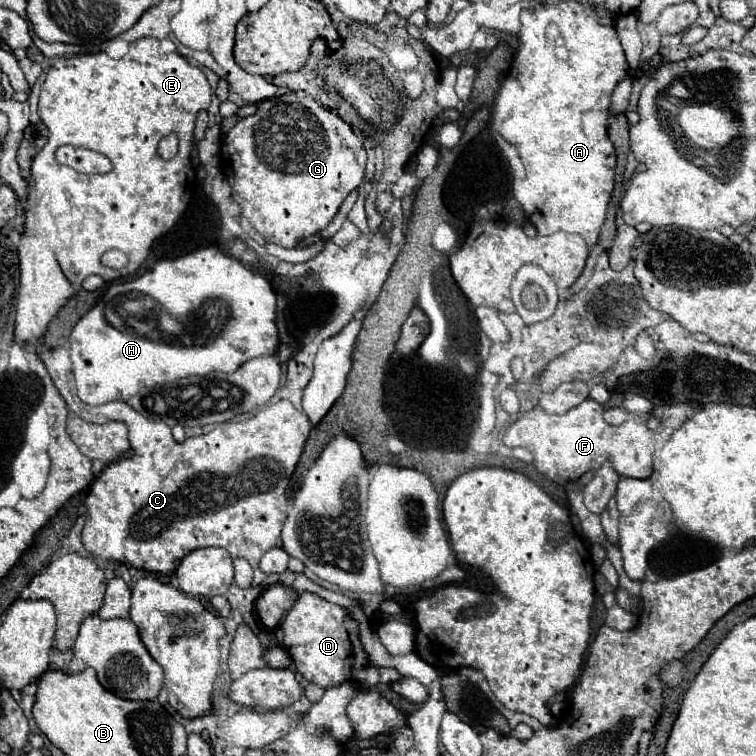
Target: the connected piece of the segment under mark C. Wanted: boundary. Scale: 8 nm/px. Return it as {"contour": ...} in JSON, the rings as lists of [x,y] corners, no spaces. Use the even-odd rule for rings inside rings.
{"contour":[[[54,348],[48,352],[48,358],[42,362],[48,368],[48,374],[66,400],[66,406],[76,416],[86,422],[104,424],[108,420],[120,420],[128,424],[128,438],[134,440],[134,452],[142,452],[146,448],[146,440],[162,440],[166,436],[166,474],[158,460],[148,462],[148,458],[132,454],[118,462],[112,462],[96,476],[90,491],[84,499],[86,522],[82,528],[82,542],[86,550],[94,558],[117,561],[146,568],[146,572],[172,572],[176,570],[176,560],[184,558],[190,550],[204,546],[220,546],[230,552],[232,558],[246,558],[254,568],[258,566],[262,554],[270,548],[284,549],[282,542],[282,526],[286,524],[286,516],[292,512],[290,497],[287,496],[290,479],[303,452],[306,438],[312,430],[308,416],[302,407],[299,410],[292,406],[290,400],[278,400],[274,404],[266,404],[252,418],[240,422],[224,422],[210,430],[208,434],[188,438],[184,442],[176,442],[172,438],[170,426],[161,418],[146,418],[134,412],[126,402],[108,402],[104,406],[88,406],[76,396],[72,364],[66,348]]]}

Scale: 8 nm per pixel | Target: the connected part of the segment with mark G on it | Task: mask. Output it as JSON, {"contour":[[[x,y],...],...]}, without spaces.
{"contour":[[[302,90],[260,102],[254,116],[238,120],[238,124],[228,130],[224,146],[234,170],[232,198],[240,204],[242,216],[250,220],[266,242],[286,248],[294,248],[300,240],[322,232],[336,216],[344,198],[362,184],[366,172],[366,150],[350,124]]]}

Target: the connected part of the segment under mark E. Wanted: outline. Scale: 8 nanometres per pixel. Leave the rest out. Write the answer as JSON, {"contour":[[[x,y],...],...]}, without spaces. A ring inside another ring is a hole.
{"contour":[[[138,38],[134,42],[130,42],[130,50],[124,58],[120,60],[112,60],[106,52],[96,52],[96,54],[80,54],[80,56],[72,56],[72,58],[56,58],[52,60],[52,66],[48,68],[48,74],[46,74],[46,80],[42,84],[42,90],[40,90],[40,97],[38,102],[38,116],[41,122],[44,122],[50,136],[48,136],[48,142],[46,146],[32,158],[32,182],[34,182],[34,188],[32,194],[34,196],[34,204],[32,204],[32,212],[36,216],[36,226],[38,230],[46,236],[46,240],[50,242],[52,246],[52,252],[56,254],[58,258],[58,264],[62,266],[62,272],[66,274],[66,278],[72,282],[72,284],[82,284],[82,280],[90,274],[98,274],[102,276],[106,282],[114,280],[114,278],[122,278],[122,276],[130,276],[130,274],[136,274],[136,270],[142,266],[144,258],[150,253],[150,248],[154,244],[156,238],[169,232],[174,224],[178,223],[178,218],[182,216],[182,212],[186,210],[188,206],[188,198],[190,198],[190,186],[192,186],[192,178],[190,178],[190,172],[194,168],[194,162],[192,162],[192,150],[194,150],[194,122],[196,122],[196,116],[200,110],[208,110],[210,106],[210,98],[212,98],[212,88],[210,88],[210,82],[206,80],[204,72],[198,68],[198,66],[192,66],[184,56],[180,56],[178,52],[170,52],[170,54],[162,54],[160,50],[160,42],[156,38]],[[166,134],[178,134],[180,138],[180,152],[170,158],[170,160],[164,160],[158,156],[156,148],[158,148],[158,142],[166,136]],[[62,144],[70,144],[70,146],[80,146],[80,148],[88,148],[88,150],[94,150],[108,156],[114,164],[114,168],[106,174],[80,174],[72,168],[66,168],[66,166],[60,166],[54,158],[54,152],[58,150],[58,146]],[[110,248],[116,248],[116,250],[122,250],[128,254],[130,262],[126,268],[122,270],[112,270],[112,268],[106,268],[100,264],[100,256],[110,250]]]}

